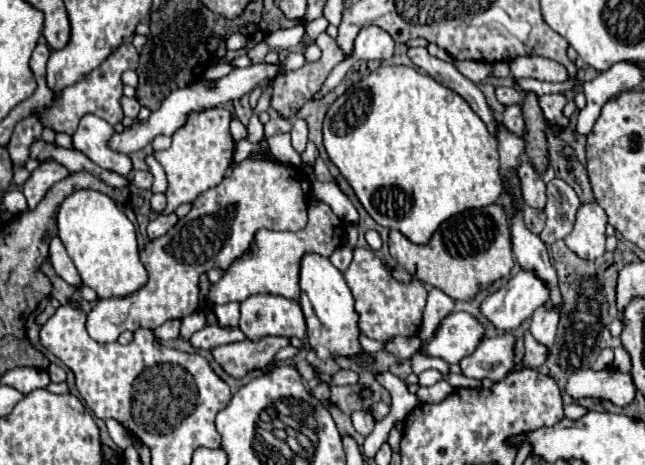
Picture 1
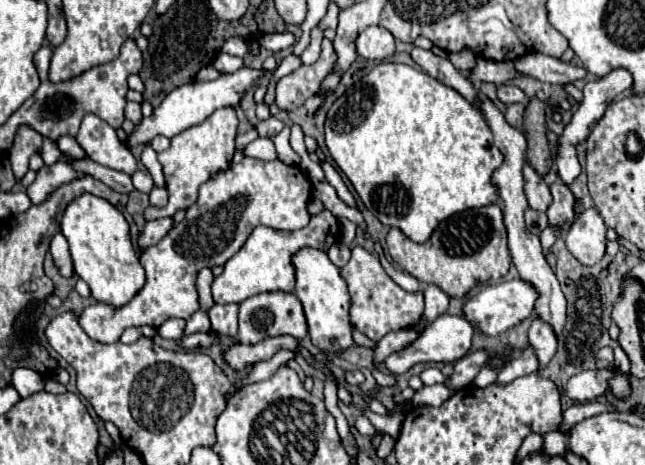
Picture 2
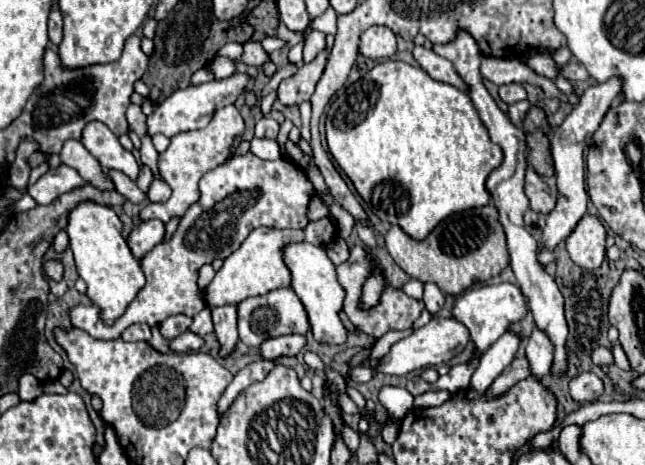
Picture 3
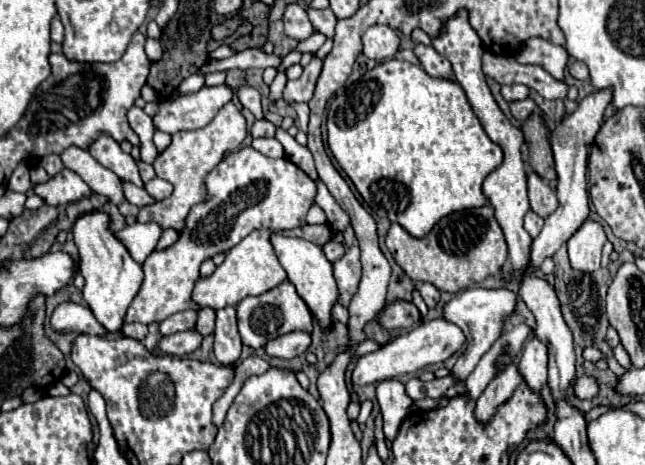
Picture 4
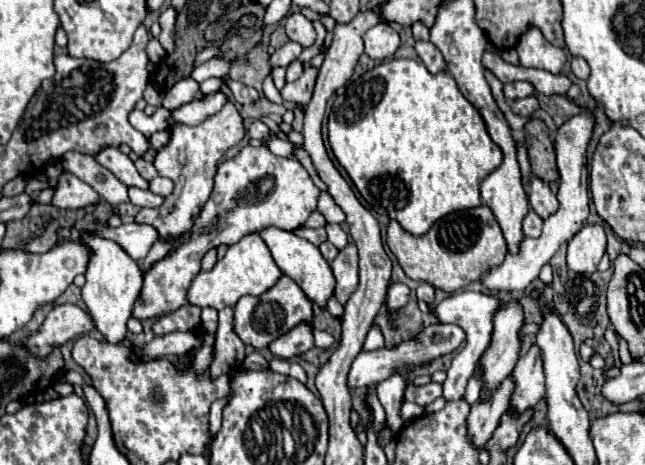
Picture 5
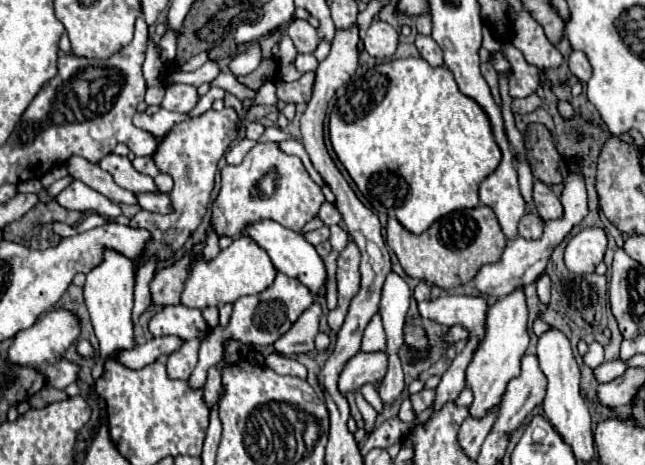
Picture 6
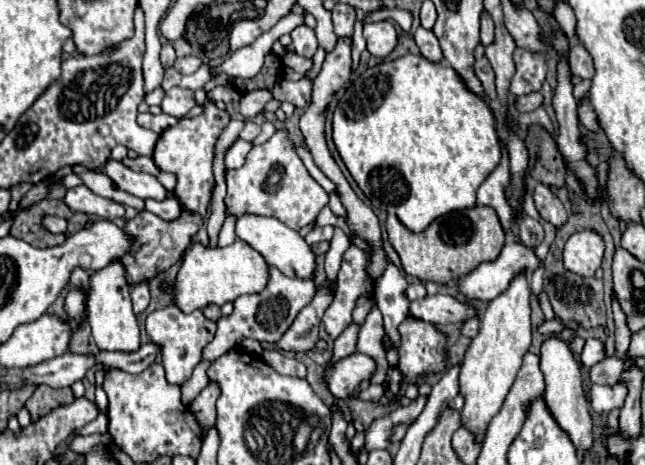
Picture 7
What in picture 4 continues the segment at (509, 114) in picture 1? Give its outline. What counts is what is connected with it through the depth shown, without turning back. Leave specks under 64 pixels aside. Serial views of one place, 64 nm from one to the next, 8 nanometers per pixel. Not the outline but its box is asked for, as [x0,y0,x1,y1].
[510,98,536,122]

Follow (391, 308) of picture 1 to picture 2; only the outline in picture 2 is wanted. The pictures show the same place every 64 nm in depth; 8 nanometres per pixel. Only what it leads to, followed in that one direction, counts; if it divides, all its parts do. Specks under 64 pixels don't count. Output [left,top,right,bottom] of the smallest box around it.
[340,246,424,342]

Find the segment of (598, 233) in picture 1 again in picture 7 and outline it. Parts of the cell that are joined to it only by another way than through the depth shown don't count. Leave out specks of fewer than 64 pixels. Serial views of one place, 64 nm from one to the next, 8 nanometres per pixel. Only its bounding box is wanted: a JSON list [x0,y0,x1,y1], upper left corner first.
[564,230,604,276]

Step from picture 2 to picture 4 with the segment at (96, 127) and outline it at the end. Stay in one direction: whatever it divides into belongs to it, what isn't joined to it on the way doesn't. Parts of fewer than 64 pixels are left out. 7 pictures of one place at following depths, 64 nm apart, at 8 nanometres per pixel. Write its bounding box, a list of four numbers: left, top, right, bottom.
[90,136,144,186]

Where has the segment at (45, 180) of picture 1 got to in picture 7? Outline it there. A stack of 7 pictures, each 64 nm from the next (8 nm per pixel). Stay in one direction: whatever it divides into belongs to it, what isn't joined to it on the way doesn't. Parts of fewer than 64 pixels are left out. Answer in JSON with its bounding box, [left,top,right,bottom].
[64,186,124,220]

